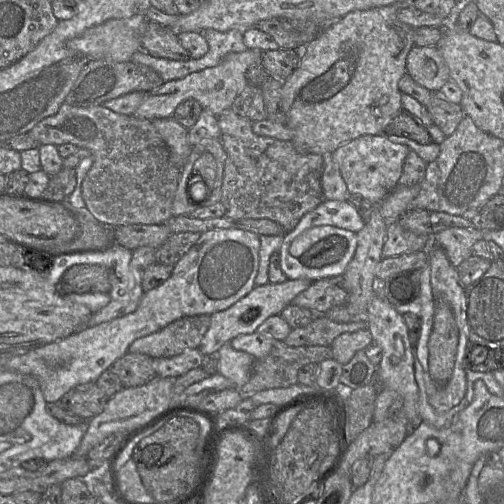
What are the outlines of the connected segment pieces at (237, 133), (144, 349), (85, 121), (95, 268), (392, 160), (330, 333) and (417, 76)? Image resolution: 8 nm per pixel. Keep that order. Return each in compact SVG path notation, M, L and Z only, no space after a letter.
M231 108L217 117L226 154L221 195L221 202L226 208L224 216L234 220L269 219L280 224L287 233L296 228L306 213L326 200L322 188L325 158L321 154L301 154L295 149L292 141L277 140L255 134L252 129L252 121L247 116L237 115Z
M197 315L178 319L155 333L136 339L128 352L161 358L179 355L186 349L199 348L210 327L210 316Z
M63 103L55 115L40 121L28 132L41 145L71 143L91 152L93 165L82 182L82 197L95 219L115 227L129 224L164 224L173 217L172 204L181 169L171 161L169 147L152 120L116 113L104 106L75 107Z
M76 265L63 274L56 288L62 295L109 293L110 271L100 265Z
M363 135L339 146L331 160L337 164L349 194L360 195L378 206L398 185L409 150L406 145L392 142L384 135Z
M315 315L314 320L305 327L294 328L284 343L291 347L331 346L341 334L368 329L367 321L336 322L325 315Z
M414 46L408 53L406 74L417 84L437 93L449 81L449 68L437 46Z

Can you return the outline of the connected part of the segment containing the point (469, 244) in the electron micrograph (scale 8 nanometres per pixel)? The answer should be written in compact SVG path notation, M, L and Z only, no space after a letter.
M453 227L442 230L433 237L434 243L445 251L450 263L457 268L472 255L472 247L483 239L483 231L474 227Z

